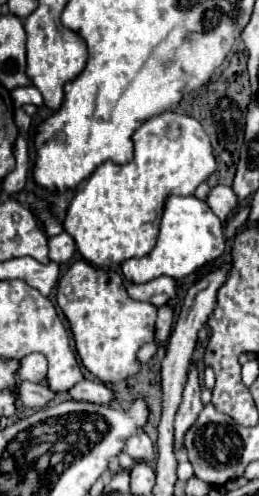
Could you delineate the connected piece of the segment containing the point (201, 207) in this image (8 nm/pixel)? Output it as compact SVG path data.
M170 196L162 214L158 242L154 250L142 258L130 258L122 264L124 278L134 284L150 282L158 276L186 278L202 266L214 262L224 252L224 228L210 206L194 196Z

